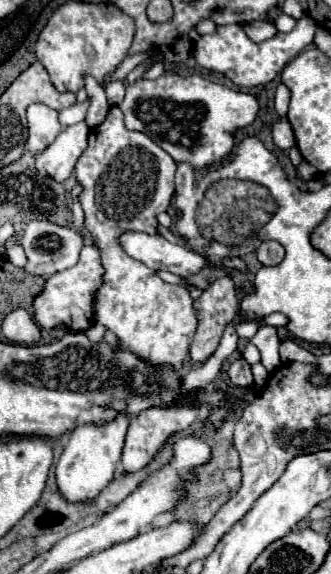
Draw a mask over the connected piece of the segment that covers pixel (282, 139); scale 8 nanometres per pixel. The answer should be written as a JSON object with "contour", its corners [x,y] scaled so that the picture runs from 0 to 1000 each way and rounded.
{"contour":[[[858,206],[858,209],[840,209],[840,213],[828,216],[822,237],[828,237],[828,251],[834,251],[840,258],[852,258],[852,261],[870,261],[870,258],[882,258],[882,254],[894,251],[894,244],[888,244],[888,230],[882,230],[882,220],[870,216],[864,206]]]}

